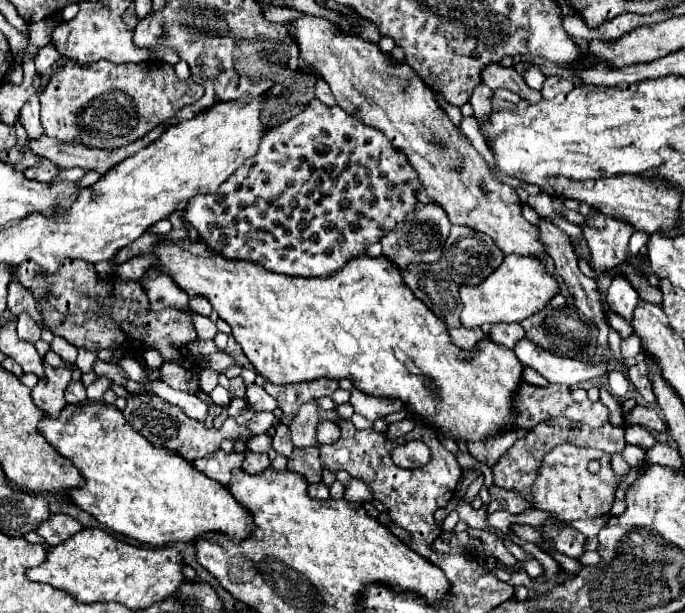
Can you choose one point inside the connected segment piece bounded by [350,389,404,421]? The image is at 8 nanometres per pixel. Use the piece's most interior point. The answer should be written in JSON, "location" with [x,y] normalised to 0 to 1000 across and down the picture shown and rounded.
{"location":[540,664]}

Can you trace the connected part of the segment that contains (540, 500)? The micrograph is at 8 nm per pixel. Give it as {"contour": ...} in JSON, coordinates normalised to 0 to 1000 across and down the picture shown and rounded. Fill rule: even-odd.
{"contour":[[[815,726],[806,732],[788,762],[788,775],[782,788],[777,791],[780,804],[780,827],[803,834],[815,847],[832,853],[841,847],[858,847],[870,840],[882,840],[893,830],[896,821],[896,801],[899,801],[902,781],[891,762],[891,746],[879,736],[861,732],[861,729],[841,729],[841,726]],[[864,749],[879,752],[879,762],[873,772],[858,768],[858,755]]]}

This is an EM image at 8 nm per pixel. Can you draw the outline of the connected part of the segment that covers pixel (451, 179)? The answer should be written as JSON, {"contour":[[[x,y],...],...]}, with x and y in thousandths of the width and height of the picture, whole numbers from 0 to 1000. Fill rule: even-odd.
{"contour":[[[438,21],[435,31],[420,38],[420,51],[423,51],[423,57],[429,57],[429,67],[438,80],[438,96],[444,103],[461,109],[461,116],[482,139],[482,145],[491,158],[491,168],[505,184],[523,191],[528,201],[537,201],[537,204],[555,210],[584,246],[593,250],[601,272],[607,272],[607,279],[610,279],[610,292],[619,299],[619,312],[613,312],[613,318],[610,318],[613,331],[642,334],[654,347],[654,357],[663,367],[683,367],[695,377],[715,383],[721,390],[724,403],[730,403],[739,416],[745,416],[745,413],[774,416],[774,419],[797,419],[800,416],[797,400],[788,393],[788,377],[762,354],[762,334],[756,328],[753,312],[747,305],[730,299],[727,292],[718,292],[712,266],[689,240],[686,227],[657,197],[651,181],[639,171],[628,142],[613,129],[613,122],[607,122],[607,116],[601,116],[601,109],[596,109],[590,100],[572,103],[569,86],[561,86],[552,77],[552,70],[534,67],[514,54],[502,54],[502,51],[496,51],[496,44],[491,38],[485,38],[473,28]],[[701,292],[707,292],[707,299],[712,305],[712,318],[707,318],[707,312],[701,312],[701,305],[698,305]]]}

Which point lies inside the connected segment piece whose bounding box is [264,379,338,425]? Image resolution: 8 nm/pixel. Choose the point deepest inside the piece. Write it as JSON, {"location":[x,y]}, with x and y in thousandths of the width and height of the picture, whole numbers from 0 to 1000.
{"location":[423,649]}

